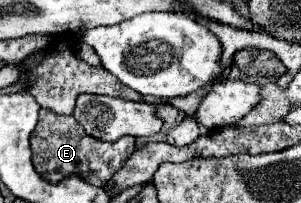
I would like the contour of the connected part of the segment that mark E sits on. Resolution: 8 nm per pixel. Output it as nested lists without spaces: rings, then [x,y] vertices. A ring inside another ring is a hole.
[[[44,108],[40,110],[38,124],[30,136],[30,146],[32,146],[32,164],[36,172],[44,176],[44,180],[56,184],[70,174],[78,174],[94,186],[104,186],[124,166],[128,156],[132,156],[136,150],[136,142],[132,136],[124,136],[114,144],[102,142],[88,136],[74,120],[74,116],[58,116]]]

